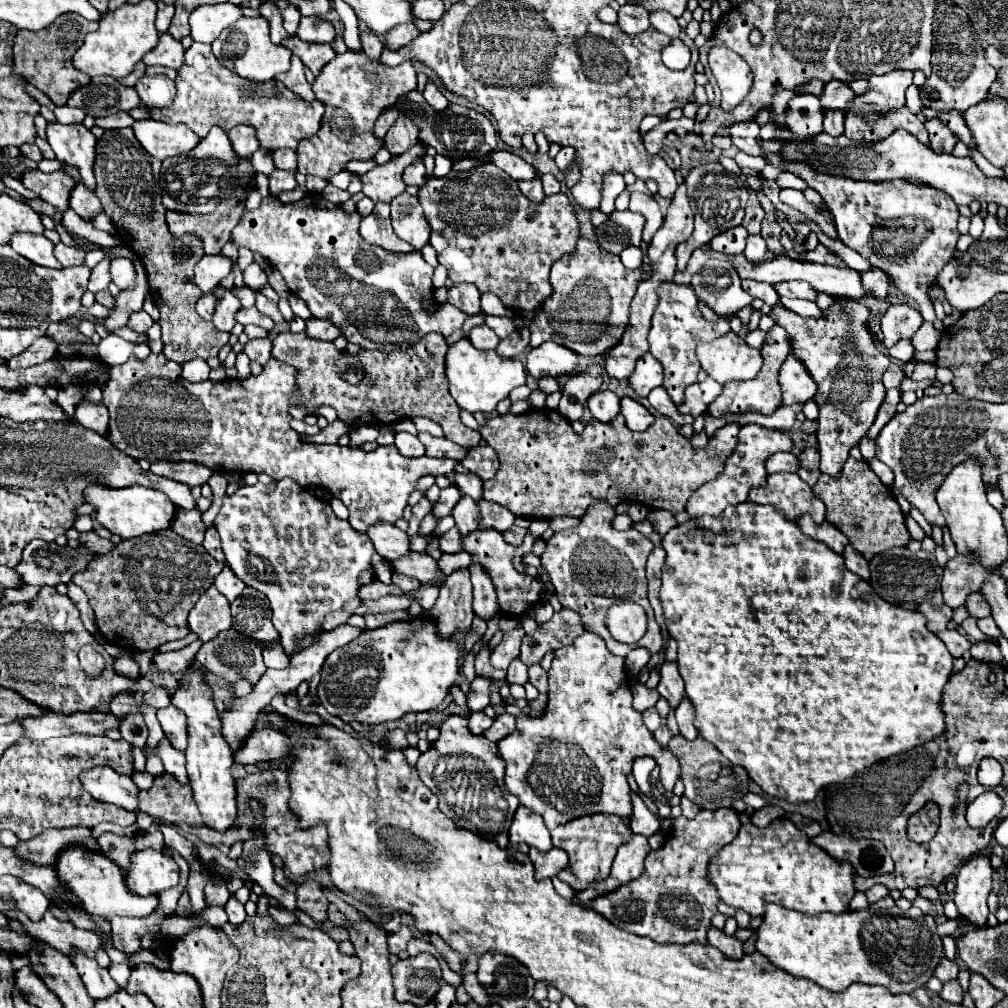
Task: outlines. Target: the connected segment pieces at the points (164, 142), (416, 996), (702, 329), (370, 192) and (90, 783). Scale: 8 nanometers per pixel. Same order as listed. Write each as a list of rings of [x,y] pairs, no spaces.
[[[145,119],[145,121],[135,121],[133,131],[143,149],[161,161],[185,155],[191,149],[195,149],[201,141],[201,137],[183,123],[167,125],[155,119]]]
[[[419,953],[417,957],[399,959],[393,965],[393,985],[397,1001],[411,1001],[417,1007],[427,1005],[427,1001],[441,987],[441,965],[431,953]]]
[[[665,283],[661,287],[661,301],[653,313],[653,321],[651,321],[651,331],[649,331],[649,345],[651,345],[651,355],[661,361],[663,365],[663,387],[667,389],[667,393],[671,395],[671,399],[675,401],[675,405],[679,405],[683,401],[683,393],[685,389],[697,381],[697,373],[699,373],[699,361],[697,361],[697,341],[711,341],[719,335],[725,335],[727,331],[731,331],[729,321],[727,319],[719,319],[719,321],[707,321],[703,319],[703,315],[699,313],[697,307],[697,297],[695,291],[691,287],[679,287],[675,283]]]
[[[419,141],[403,155],[393,157],[389,163],[375,165],[371,171],[361,175],[363,193],[373,201],[391,201],[406,189],[402,179],[403,169],[413,161],[423,159],[425,153],[427,153],[427,147]]]
[[[95,765],[79,773],[79,781],[97,801],[137,811],[137,785],[129,775],[115,771],[109,765]]]

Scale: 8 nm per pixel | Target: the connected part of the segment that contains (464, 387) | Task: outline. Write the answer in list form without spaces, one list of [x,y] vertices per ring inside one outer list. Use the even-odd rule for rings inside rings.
[[[467,339],[457,341],[449,347],[447,353],[447,379],[449,379],[449,391],[453,399],[459,403],[461,409],[469,413],[485,413],[491,415],[497,411],[497,403],[509,393],[527,383],[527,373],[521,361],[517,359],[505,359],[497,355],[497,351],[477,351]]]

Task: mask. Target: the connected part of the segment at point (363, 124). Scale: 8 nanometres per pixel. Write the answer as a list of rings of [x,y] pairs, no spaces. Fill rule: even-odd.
[[[347,49],[343,55],[337,55],[333,61],[329,61],[323,67],[323,71],[317,75],[317,79],[313,83],[313,93],[321,103],[325,103],[325,113],[321,119],[321,129],[313,137],[303,139],[297,147],[299,173],[317,175],[321,179],[331,179],[333,175],[343,171],[345,163],[351,159],[359,159],[359,161],[373,159],[373,155],[383,147],[381,139],[375,135],[375,129],[373,129],[377,117],[381,115],[383,109],[393,107],[401,93],[409,93],[415,87],[417,87],[417,73],[415,73],[415,67],[411,61],[405,61],[397,67],[387,67],[387,65],[381,65],[379,61],[369,59],[365,55],[365,51]]]

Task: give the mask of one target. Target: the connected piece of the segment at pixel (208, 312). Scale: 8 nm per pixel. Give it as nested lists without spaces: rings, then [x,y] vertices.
[[[213,293],[203,295],[203,297],[197,301],[195,309],[197,309],[197,313],[199,313],[201,319],[211,321],[211,317],[213,317],[213,309],[215,309],[215,297],[213,297]]]

